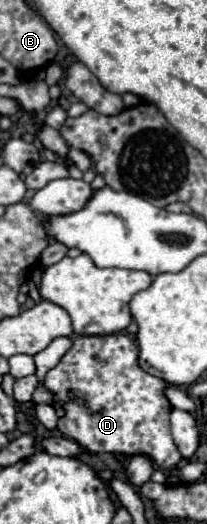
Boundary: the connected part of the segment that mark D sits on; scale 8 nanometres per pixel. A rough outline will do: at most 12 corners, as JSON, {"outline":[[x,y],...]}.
{"outline":[[127,334],[75,336],[43,380],[59,432],[173,470],[165,380]]}

